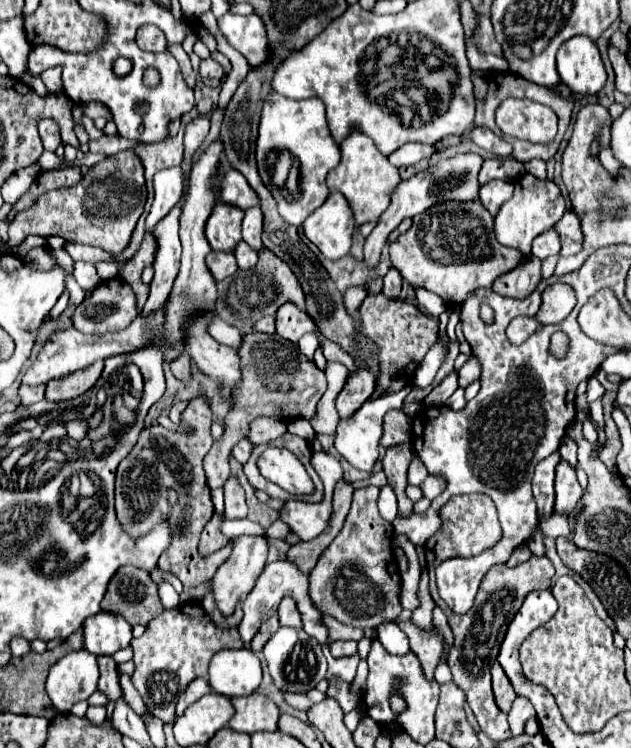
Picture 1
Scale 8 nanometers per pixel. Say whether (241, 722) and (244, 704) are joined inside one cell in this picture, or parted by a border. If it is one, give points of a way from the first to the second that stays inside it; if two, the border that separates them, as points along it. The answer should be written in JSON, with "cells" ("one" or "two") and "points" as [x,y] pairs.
{"cells":"one","points":[[242,713]]}

